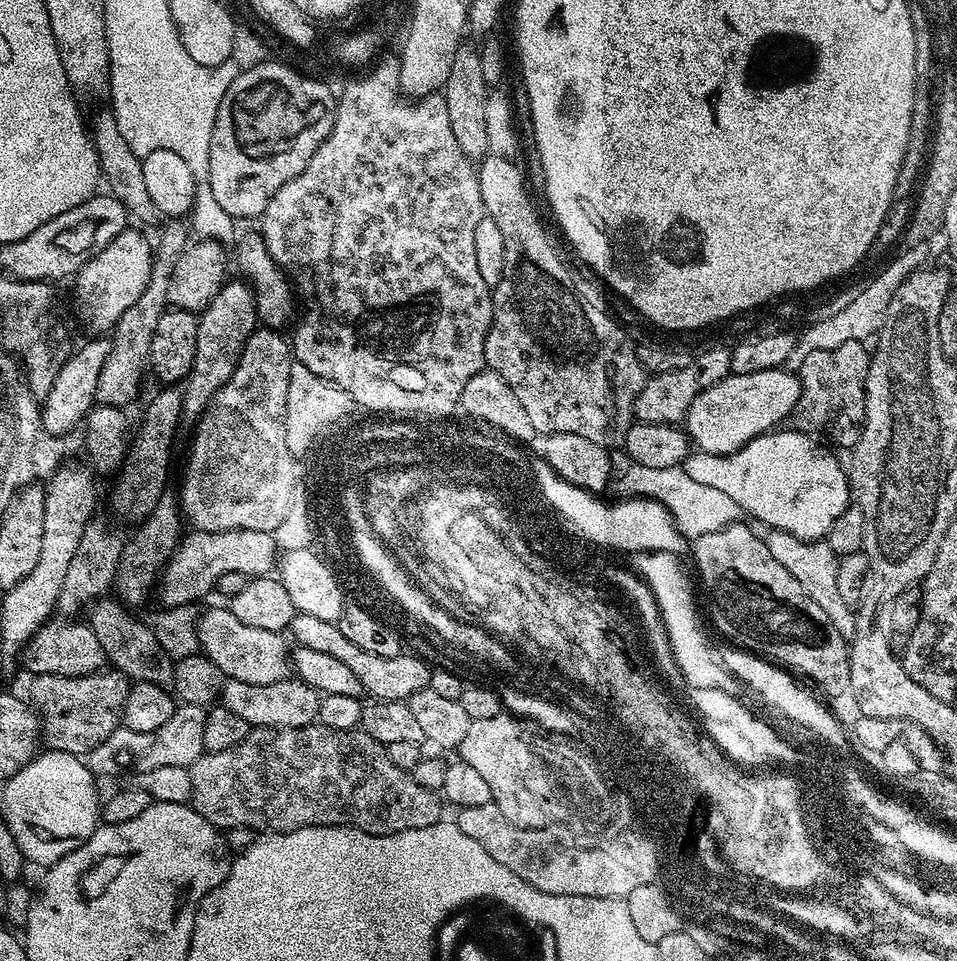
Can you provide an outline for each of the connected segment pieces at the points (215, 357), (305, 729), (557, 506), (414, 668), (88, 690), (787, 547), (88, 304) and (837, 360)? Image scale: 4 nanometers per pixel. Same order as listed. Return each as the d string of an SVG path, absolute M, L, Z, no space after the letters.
M229 279L198 316L198 350L192 372L183 385L185 421L199 421L216 392L234 374L246 342L258 327L256 294L243 279Z
M319 722L307 724L301 728L257 728L253 727L248 736L238 746L230 746L230 750L218 750L217 752L205 752L188 769L190 774L190 786L192 787L193 808L206 822L210 822L216 828L253 828L253 833L267 834L269 832L293 832L310 826L338 826L339 828L357 828L371 836L389 836L406 830L422 830L426 826L434 826L441 823L440 804L442 800L437 793L426 790L426 786L418 786L414 782L411 772L402 770L390 762L390 754L385 745L379 744L370 734L362 730L330 730L330 726Z
M552 472L542 474L542 486L554 510L561 513L566 522L575 524L582 534L611 544L619 542L628 548L652 546L677 558L689 555L690 540L676 529L671 513L656 500L624 498L616 502L620 504L603 504L593 493L568 484Z
M297 611L296 617L292 620L290 636L293 641L297 640L295 643L301 648L319 650L322 654L331 654L334 658L339 658L353 674L358 674L361 689L365 693L369 692L369 697L377 700L407 702L415 692L429 687L430 668L419 656L401 654L394 658L386 658L382 654L370 654L366 650L362 650L362 646L350 642L350 638L346 638L346 634L342 634L339 623L335 620L318 618L314 614Z
M103 670L86 677L42 674L33 675L30 681L30 703L40 718L43 743L51 751L87 757L94 746L106 742L113 730L121 727L130 680L120 671Z
M776 529L769 531L767 534L768 536L765 535L764 541L767 549L770 550L770 554L773 554L774 558L782 563L786 570L790 571L792 577L797 578L799 585L806 591L806 594L810 595L810 598L826 612L826 616L830 622L833 622L834 628L845 639L851 639L856 629L855 611L850 604L844 602L840 593L838 578L840 558L827 544L827 541L804 541L794 538L789 532Z
M136 226L124 228L117 238L114 238L110 246L94 255L79 269L74 277L74 298L76 300L76 308L82 320L83 326L92 336L104 336L113 331L116 324L121 320L122 314L126 312L138 300L139 295L146 288L149 282L150 270L152 269L152 254L154 251L151 239Z
M858 341L845 342L842 346L835 347L834 350L819 350L815 351L814 354L807 355L806 362L803 362L798 375L800 378L800 397L796 403L796 408L793 410L790 417L790 424L793 429L797 432L806 432L809 434L817 434L821 432L824 436L829 436L836 444L841 444L845 450L851 450L856 447L856 444L860 440L860 435L864 429L864 407L866 406L866 382L868 381L868 366L870 363L870 352L869 349L864 349L865 345Z

